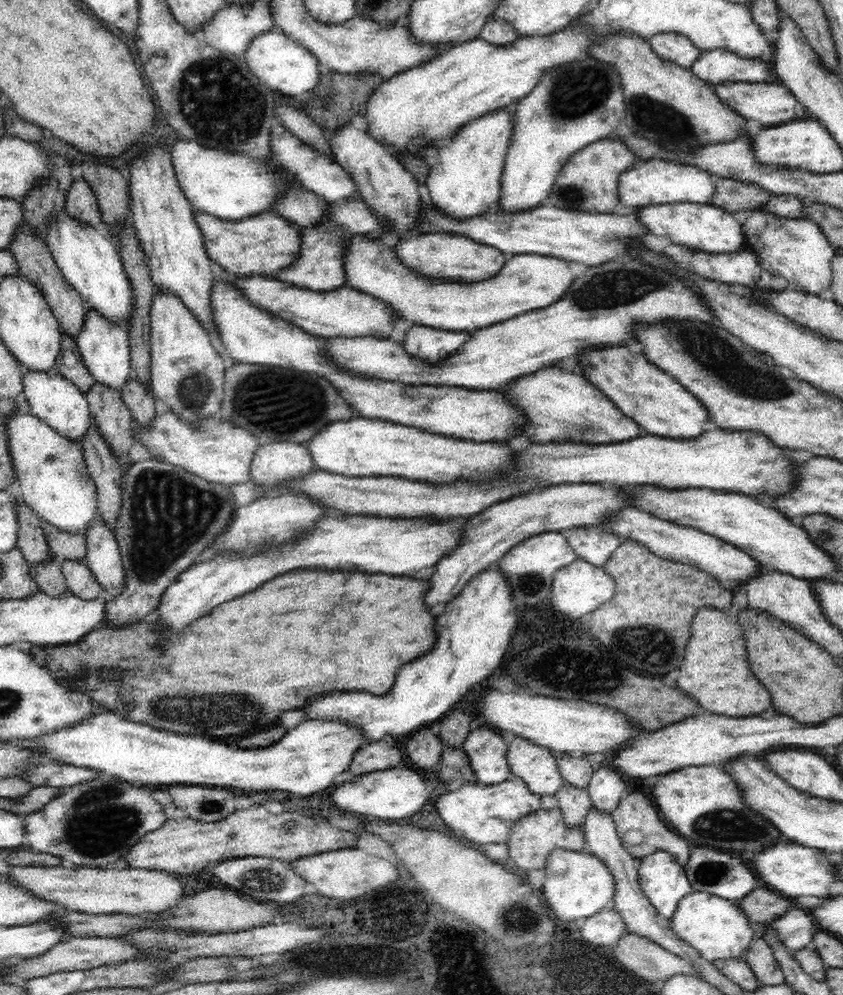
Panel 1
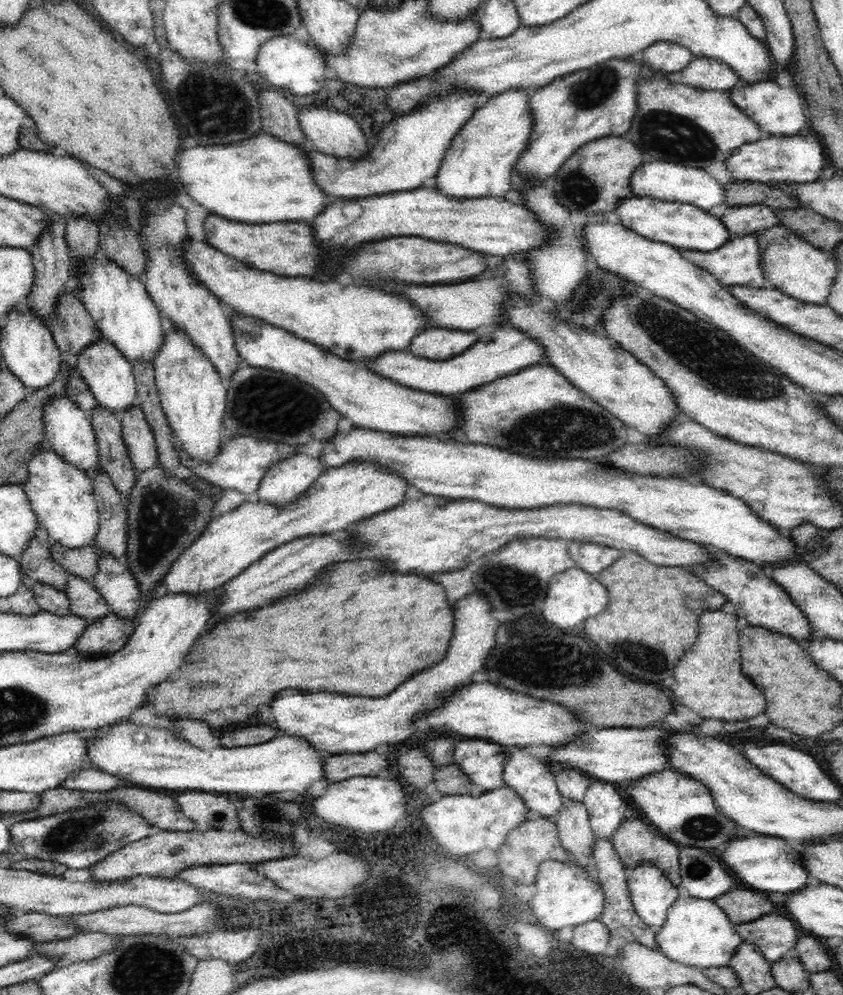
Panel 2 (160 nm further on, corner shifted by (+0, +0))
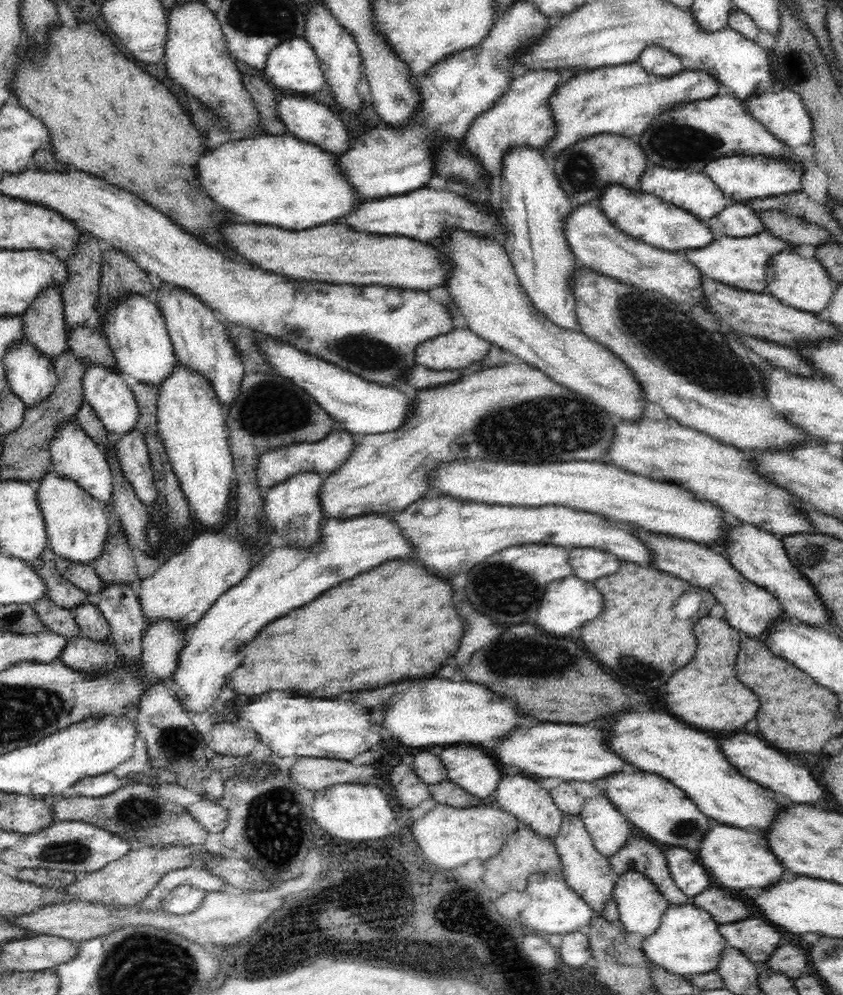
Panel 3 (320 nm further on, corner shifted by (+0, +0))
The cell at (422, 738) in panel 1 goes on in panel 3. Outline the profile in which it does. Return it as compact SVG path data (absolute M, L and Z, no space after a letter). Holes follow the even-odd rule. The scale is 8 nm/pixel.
M398 764L392 770L392 788L396 792L398 804L405 808L415 810L426 798L430 798L430 784L422 782L414 774L413 765Z

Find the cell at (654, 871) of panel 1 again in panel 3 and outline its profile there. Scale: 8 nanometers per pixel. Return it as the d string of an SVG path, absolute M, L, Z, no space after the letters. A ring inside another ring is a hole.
M640 871L621 874L613 888L625 933L638 933L644 938L659 927L668 901L654 882Z

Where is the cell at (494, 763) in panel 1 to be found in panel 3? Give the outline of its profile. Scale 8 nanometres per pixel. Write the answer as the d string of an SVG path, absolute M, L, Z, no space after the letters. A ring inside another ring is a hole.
M458 744L458 748L444 748L439 757L443 760L444 766L447 767L447 778L451 782L463 788L468 794L483 801L487 801L493 797L498 783L502 778L500 768L496 764L494 756L490 758L484 750L470 748L470 744Z

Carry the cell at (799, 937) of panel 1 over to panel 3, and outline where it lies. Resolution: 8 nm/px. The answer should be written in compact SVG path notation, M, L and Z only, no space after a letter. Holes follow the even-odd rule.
M760 916L719 925L719 933L723 935L727 946L737 948L757 964L764 963L778 946L782 946L782 932Z

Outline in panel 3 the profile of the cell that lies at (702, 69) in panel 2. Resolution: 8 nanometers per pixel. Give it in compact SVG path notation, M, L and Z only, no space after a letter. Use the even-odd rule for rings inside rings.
M637 61L578 72L557 87L550 98L557 132L549 144L540 150L546 160L553 160L586 137L604 133L631 138L640 136L653 126L661 112L678 103L713 98L720 86L715 75L704 70L688 69L676 76L656 76L648 74Z

